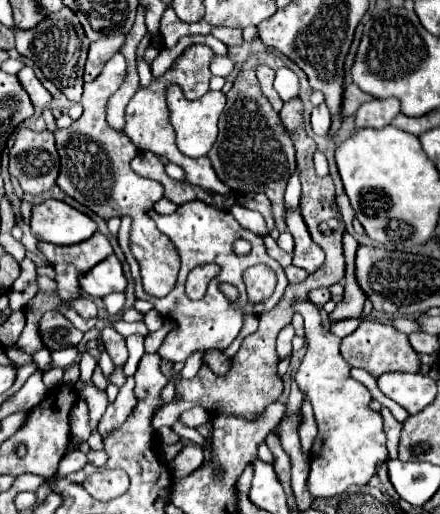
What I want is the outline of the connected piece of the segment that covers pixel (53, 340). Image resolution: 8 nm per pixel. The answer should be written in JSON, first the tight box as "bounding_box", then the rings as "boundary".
{"bounding_box":[39,312,81,350],"boundary":[[[45,312],[39,324],[41,338],[47,348],[61,350],[67,346],[77,346],[81,342],[81,330],[77,330],[61,312]]]}

